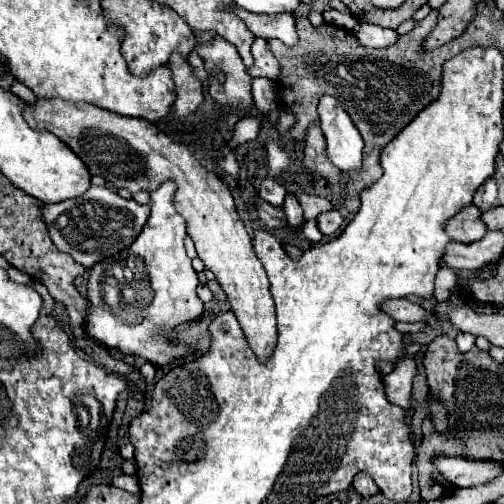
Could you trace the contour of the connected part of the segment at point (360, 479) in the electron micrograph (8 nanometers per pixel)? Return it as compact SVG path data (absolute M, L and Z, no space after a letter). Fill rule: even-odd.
M358 473L356 477L354 477L354 489L362 495L362 497L370 497L370 495L376 495L378 493L378 487L376 487L376 483L374 483L374 479L370 477L370 475L366 475L366 473Z

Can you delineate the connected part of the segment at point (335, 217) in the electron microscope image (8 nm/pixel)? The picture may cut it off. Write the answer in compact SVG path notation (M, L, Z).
M330 209L330 211L326 211L326 213L320 213L316 221L318 221L318 227L320 227L320 231L322 231L324 235L334 235L336 231L340 231L342 215L340 215L340 211Z

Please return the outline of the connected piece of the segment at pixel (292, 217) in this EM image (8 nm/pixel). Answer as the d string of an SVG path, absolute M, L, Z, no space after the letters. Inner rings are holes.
M286 195L286 199L284 199L284 213L288 217L288 225L290 227L300 227L304 223L304 211L302 211L302 207L296 201L294 195Z

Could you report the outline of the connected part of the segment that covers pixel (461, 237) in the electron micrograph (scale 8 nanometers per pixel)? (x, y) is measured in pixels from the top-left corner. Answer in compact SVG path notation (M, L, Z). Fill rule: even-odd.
M466 205L454 219L448 223L448 233L460 243L474 243L488 233L486 223L482 221L482 211L474 205Z

